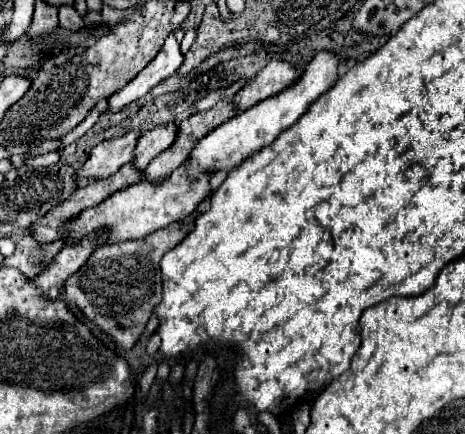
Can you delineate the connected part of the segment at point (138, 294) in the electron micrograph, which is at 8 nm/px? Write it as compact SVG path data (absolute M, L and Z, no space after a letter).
M172 222L166 228L160 228L140 240L126 240L126 242L118 242L118 244L100 246L90 256L90 260L76 274L72 274L68 278L68 282L64 286L66 300L74 302L84 316L88 316L94 324L102 326L102 330L106 334L110 334L122 348L132 348L138 342L140 334L144 332L156 304L160 304L160 300L162 300L162 274L158 268L160 260L168 250L178 246L184 238L186 238L186 232L182 230L182 222Z

